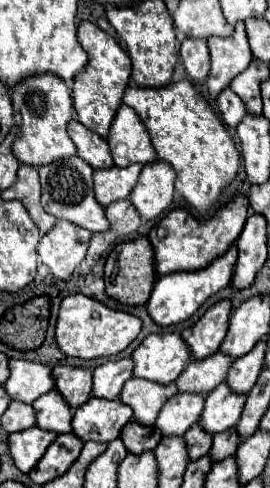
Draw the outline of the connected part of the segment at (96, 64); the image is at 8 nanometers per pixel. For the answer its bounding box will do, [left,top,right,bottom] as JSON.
[73,21,131,137]

